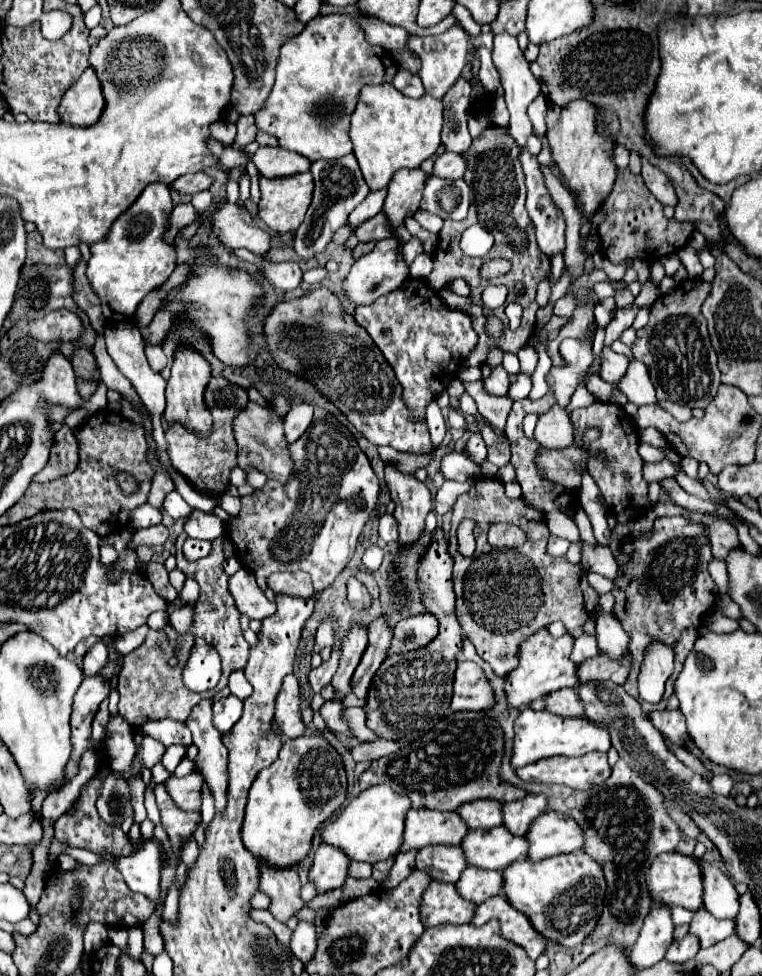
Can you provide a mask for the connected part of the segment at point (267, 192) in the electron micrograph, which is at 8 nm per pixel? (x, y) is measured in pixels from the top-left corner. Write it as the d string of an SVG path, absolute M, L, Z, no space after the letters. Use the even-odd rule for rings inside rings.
M294 174L286 178L260 178L262 200L258 216L278 234L288 234L304 222L304 214L312 202L312 174Z

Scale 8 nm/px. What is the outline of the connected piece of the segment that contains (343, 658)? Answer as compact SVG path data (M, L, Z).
M354 624L344 642L342 642L342 654L340 654L340 666L332 680L332 686L336 688L336 700L340 700L344 694L350 692L350 678L356 670L364 650L368 646L368 626L366 624Z

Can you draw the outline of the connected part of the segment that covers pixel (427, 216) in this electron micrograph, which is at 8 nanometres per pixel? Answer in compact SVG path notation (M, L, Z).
M418 210L418 212L414 214L414 220L416 220L424 230L434 232L434 234L438 234L440 228L442 228L442 224L444 224L442 218L438 218L438 216L430 214L430 212L422 212L422 210Z

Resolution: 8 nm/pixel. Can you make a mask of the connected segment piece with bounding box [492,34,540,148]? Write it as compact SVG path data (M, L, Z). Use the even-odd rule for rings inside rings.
M496 34L494 36L494 54L492 56L494 56L494 64L498 66L504 96L506 96L506 104L508 104L508 110L510 110L510 126L508 126L508 132L516 140L518 148L526 148L526 138L532 134L530 132L532 124L530 124L530 118L528 118L526 110L528 110L530 102L538 96L540 84L532 72L530 72L528 62L526 62L522 50L518 48L518 40L514 36L510 36L510 34Z

